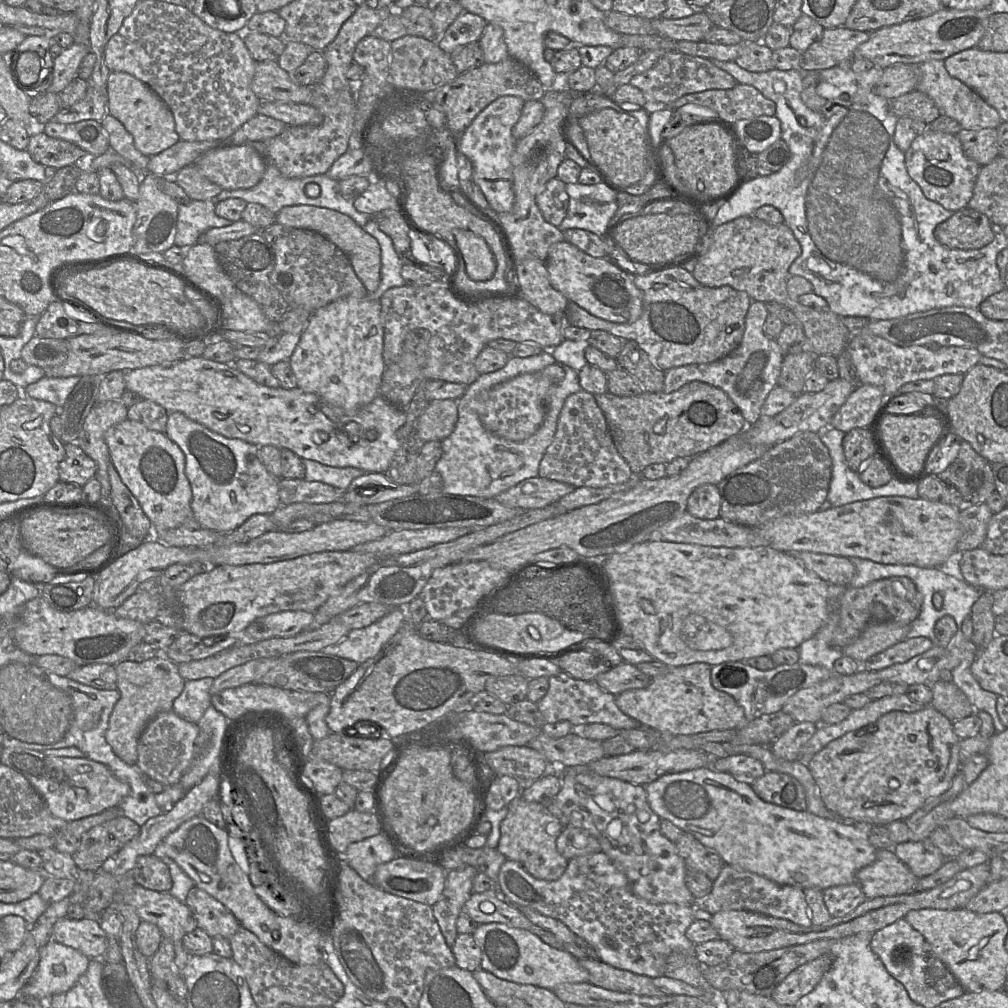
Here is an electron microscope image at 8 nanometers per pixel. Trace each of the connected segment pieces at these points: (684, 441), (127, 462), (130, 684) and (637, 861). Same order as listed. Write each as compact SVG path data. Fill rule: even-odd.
M692 381L671 393L619 397L605 392L594 397L619 455L634 475L641 475L651 464L668 464L678 457L690 459L746 428L746 420L729 396L701 381ZM660 419L665 419L664 432L656 434L653 427Z
M126 419L105 433L111 462L122 482L138 500L155 530L176 528L193 517L192 489L185 474L185 455L165 434Z
M163 654L141 662L126 659L115 667L117 689L121 696L110 715L106 740L121 760L133 765L137 763L142 731L157 714L172 710L173 702L183 691L186 680L179 674L177 663Z
M587 765L560 767L561 788L553 799L562 811L565 824L583 828L595 836L615 867L628 878L632 892L651 903L676 903L692 907L695 899L685 883L687 866L676 846L660 831L660 817L651 809L645 787L617 778L595 774Z

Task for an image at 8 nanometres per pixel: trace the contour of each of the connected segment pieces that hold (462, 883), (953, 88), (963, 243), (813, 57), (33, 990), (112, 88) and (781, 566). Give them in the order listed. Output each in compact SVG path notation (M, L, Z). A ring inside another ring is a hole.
M465 864L463 868L446 872L444 889L434 905L433 915L451 948L458 935L456 920L472 892L473 879L478 869Z
M929 60L919 65L919 82L916 90L927 94L937 105L941 115L956 120L962 129L980 130L998 128L1002 119L998 111L989 105L978 93L946 70L944 60Z
M965 207L939 223L934 229L935 239L949 249L980 249L994 239L992 222L983 213Z
M844 26L825 29L820 40L802 53L800 70L820 71L839 65L850 65L856 48L866 42L870 32Z
M48 941L40 951L40 959L34 975L24 987L24 993L27 997L19 998L47 1001L55 994L67 992L74 986L79 977L85 973L89 963L90 958L78 950L57 941Z
M111 71L107 84L108 113L131 133L135 147L146 156L153 156L181 139L176 131L172 111L146 83L126 72Z
M647 541L634 545L619 554L613 554L599 561L581 561L588 567L591 576L597 582L608 611L616 636L621 634L631 636L641 643L644 650L655 660L669 668L690 665L693 663L707 663L715 666L724 662L742 661L757 656L771 656L782 648L798 648L804 641L813 637L828 619L829 584L817 575L808 571L795 555L778 551L769 546L754 548L709 547L687 543Z

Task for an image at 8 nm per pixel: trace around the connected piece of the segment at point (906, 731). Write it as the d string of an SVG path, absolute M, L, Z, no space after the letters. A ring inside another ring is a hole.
M925 706L923 709L916 712L888 712L878 718L874 723L850 731L840 738L831 741L822 750L810 758L806 764L819 788L825 806L836 813L841 820L852 823L864 823L867 825L888 825L896 820L905 820L927 801L941 795L950 787L953 777L960 770L961 750L959 742L960 739L953 730L953 722L938 712L934 707Z

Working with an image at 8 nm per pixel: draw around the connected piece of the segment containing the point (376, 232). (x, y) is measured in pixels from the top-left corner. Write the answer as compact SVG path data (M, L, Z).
M370 219L362 228L378 241L381 248L380 284L373 293L369 293L369 298L380 300L388 289L405 285L401 276L403 262L396 253L391 238L379 228L375 221Z

